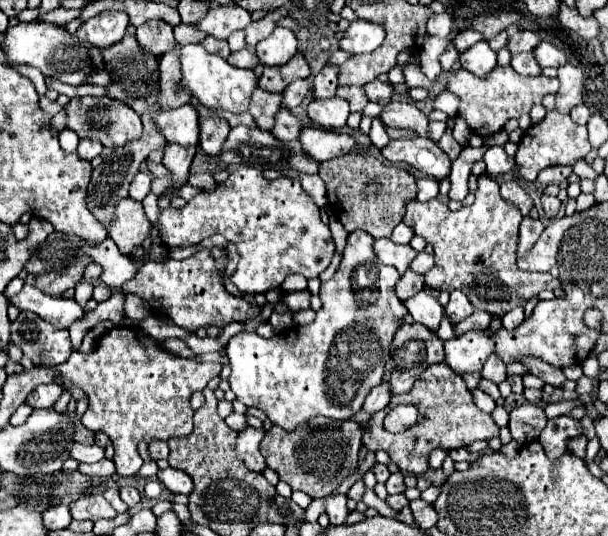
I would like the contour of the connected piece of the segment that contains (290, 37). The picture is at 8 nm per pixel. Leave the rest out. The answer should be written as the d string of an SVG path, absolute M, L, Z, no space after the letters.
M277 27L267 39L259 41L255 49L263 65L283 65L297 53L297 39L291 29Z

